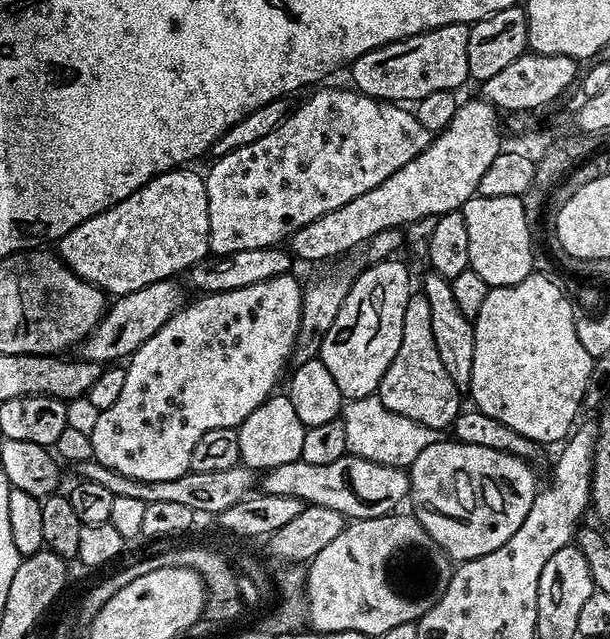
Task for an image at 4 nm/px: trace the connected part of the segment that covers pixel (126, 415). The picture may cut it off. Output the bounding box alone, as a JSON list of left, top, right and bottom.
[89,272,303,481]

